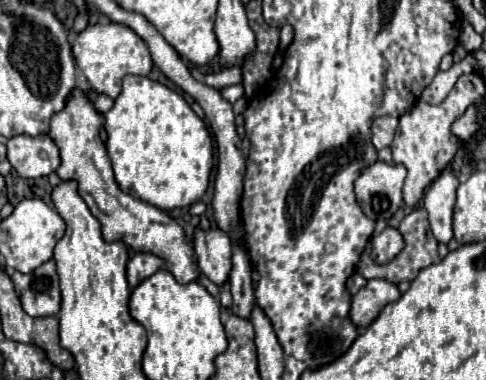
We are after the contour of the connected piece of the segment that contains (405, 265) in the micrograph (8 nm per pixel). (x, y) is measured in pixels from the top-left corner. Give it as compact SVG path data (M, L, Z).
M422 208L412 210L412 212L400 222L400 228L398 228L398 230L400 230L400 234L402 234L406 246L402 248L402 252L400 252L392 262L388 262L388 264L368 264L368 254L364 254L362 260L358 262L358 268L356 268L356 270L358 270L366 280L370 280L370 278L384 278L384 280L388 280L388 282L392 282L392 284L398 284L398 282L402 282L402 280L412 282L412 280L418 276L418 272L420 272L422 268L428 268L430 264L440 262L440 256L438 256L438 242L434 240L434 234L430 232L428 216L426 216L426 212L424 212Z

